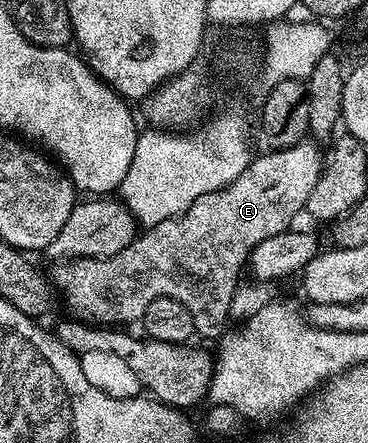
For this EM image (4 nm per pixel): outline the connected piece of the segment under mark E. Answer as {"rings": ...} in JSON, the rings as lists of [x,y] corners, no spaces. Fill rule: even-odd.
{"rings":[[[304,140],[293,144],[284,150],[271,150],[260,156],[252,157],[251,163],[245,168],[245,172],[241,172],[241,176],[237,176],[237,180],[233,180],[233,184],[229,184],[225,188],[221,188],[217,192],[209,192],[205,196],[201,196],[197,200],[193,200],[193,204],[183,214],[178,214],[176,218],[165,220],[161,224],[144,229],[130,244],[125,248],[121,248],[121,252],[117,252],[108,258],[73,258],[70,260],[59,260],[54,263],[55,266],[49,270],[51,285],[55,287],[61,302],[64,302],[69,309],[72,310],[74,317],[79,320],[86,320],[91,324],[123,324],[119,322],[135,322],[138,323],[145,316],[145,308],[149,308],[149,304],[158,298],[172,298],[173,300],[181,300],[181,304],[185,304],[185,308],[189,308],[189,312],[193,312],[193,320],[195,321],[196,335],[201,339],[212,338],[218,340],[223,337],[229,326],[231,318],[231,297],[234,296],[237,287],[240,285],[239,269],[244,269],[245,263],[248,261],[250,254],[263,240],[267,240],[277,233],[285,232],[292,229],[295,217],[300,213],[304,213],[309,196],[313,192],[313,188],[317,184],[317,180],[323,175],[325,165],[325,154],[319,151],[320,143],[315,140]]]}

